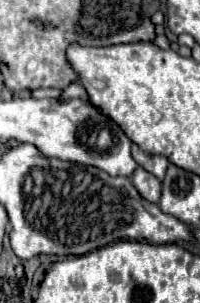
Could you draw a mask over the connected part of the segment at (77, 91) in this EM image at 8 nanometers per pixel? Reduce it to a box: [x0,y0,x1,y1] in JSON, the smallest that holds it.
[61,82,87,100]

